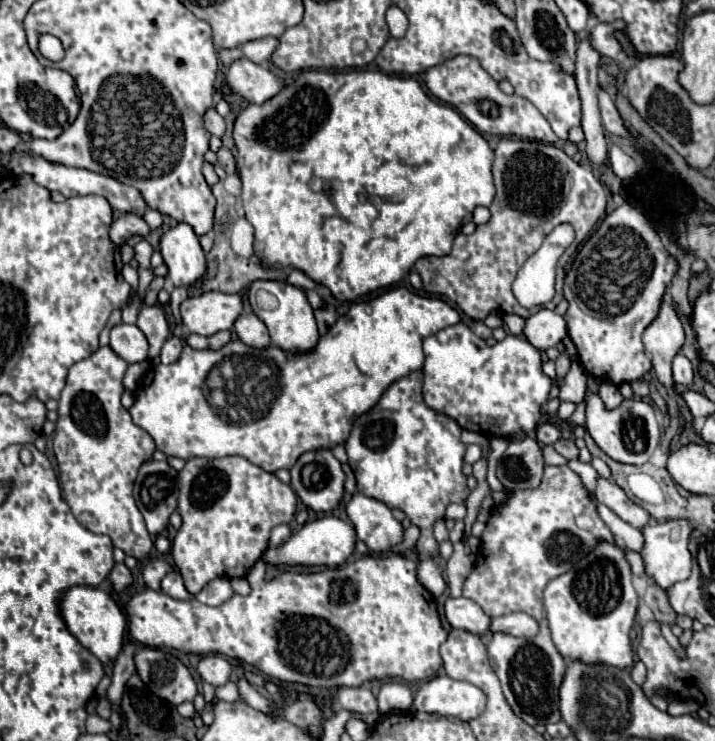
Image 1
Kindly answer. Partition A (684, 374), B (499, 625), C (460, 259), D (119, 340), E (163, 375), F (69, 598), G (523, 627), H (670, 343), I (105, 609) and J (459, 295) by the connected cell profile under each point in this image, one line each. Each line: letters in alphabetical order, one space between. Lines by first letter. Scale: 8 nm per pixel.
A
B G
C J
D
E
F I
H

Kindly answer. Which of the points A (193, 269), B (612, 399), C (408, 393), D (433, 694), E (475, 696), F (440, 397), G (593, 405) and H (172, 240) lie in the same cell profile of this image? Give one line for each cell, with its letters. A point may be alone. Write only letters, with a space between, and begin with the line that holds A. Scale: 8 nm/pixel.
A H
B
C
D E
F
G

